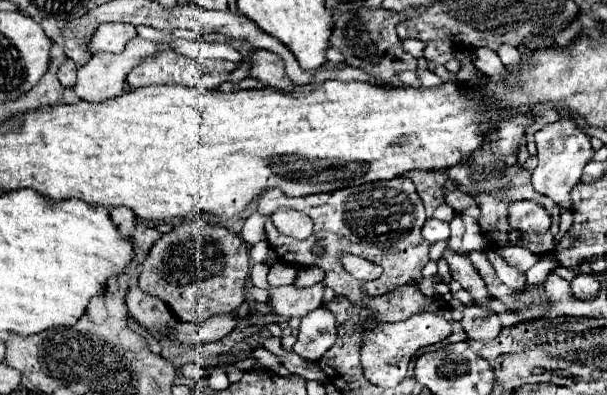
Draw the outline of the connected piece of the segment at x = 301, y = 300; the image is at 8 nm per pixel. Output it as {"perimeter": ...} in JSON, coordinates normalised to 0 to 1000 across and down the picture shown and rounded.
{"perimeter":[[[521,716],[504,732],[491,732],[484,722],[468,727],[442,727],[445,742],[445,777],[451,792],[478,808],[478,803],[501,803],[504,792],[517,787],[530,767],[537,722]]]}

